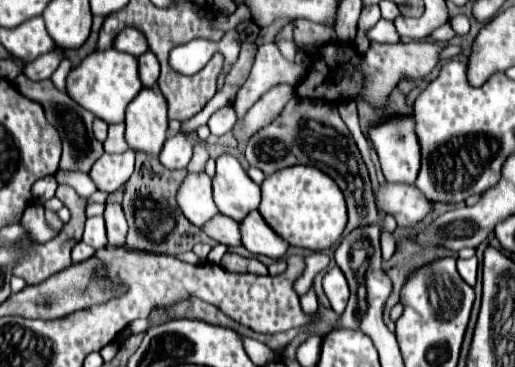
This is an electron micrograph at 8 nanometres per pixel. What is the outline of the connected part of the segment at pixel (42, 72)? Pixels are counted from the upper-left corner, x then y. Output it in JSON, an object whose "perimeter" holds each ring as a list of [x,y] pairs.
{"perimeter":[[[61,48],[49,52],[49,54],[41,54],[39,58],[35,58],[33,62],[29,62],[25,66],[25,76],[31,80],[47,80],[57,70],[57,66],[61,64],[63,58],[65,58],[65,54]]]}

